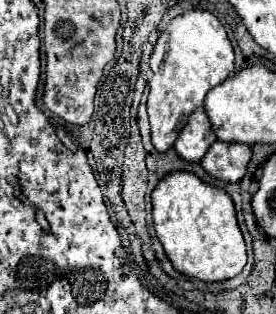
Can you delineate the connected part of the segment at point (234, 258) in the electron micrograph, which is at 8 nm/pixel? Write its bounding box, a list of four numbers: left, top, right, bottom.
[153,172,245,282]

